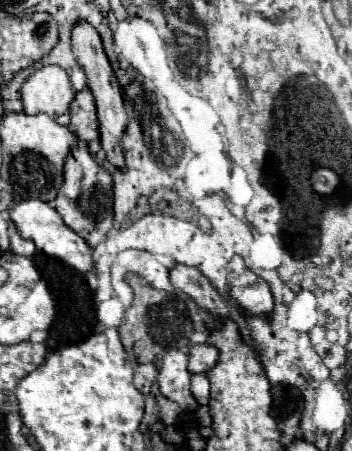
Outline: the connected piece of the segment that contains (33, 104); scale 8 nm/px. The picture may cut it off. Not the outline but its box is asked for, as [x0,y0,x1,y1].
[21,66,75,126]

